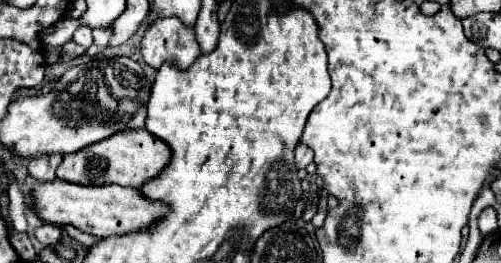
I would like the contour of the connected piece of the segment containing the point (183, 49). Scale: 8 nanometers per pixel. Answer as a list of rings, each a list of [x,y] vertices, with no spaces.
[[[176,17],[158,19],[156,25],[148,27],[140,45],[142,59],[160,69],[160,65],[172,61],[178,69],[188,69],[200,55],[200,47],[194,37],[194,29],[182,25]]]

